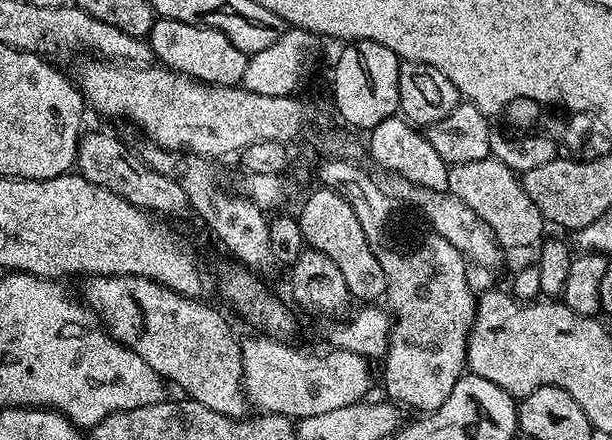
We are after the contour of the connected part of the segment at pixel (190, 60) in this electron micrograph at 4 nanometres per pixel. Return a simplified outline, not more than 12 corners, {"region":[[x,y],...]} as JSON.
{"region":[[157,17],[157,64],[239,87],[249,56],[226,33]]}

